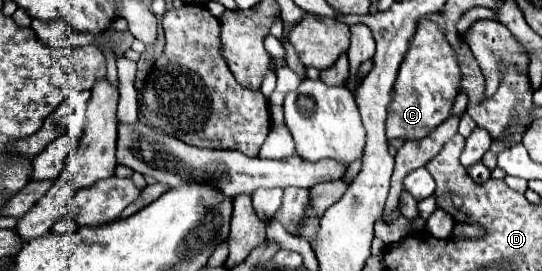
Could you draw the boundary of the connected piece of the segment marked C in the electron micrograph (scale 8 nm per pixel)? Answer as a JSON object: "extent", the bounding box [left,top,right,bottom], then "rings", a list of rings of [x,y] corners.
{"extent":[386,16,462,140],"rings":[[[428,16],[420,18],[416,24],[416,34],[412,36],[412,42],[404,54],[404,62],[400,64],[396,88],[392,90],[392,106],[388,106],[390,112],[386,121],[387,139],[420,140],[438,124],[448,120],[452,104],[460,92],[460,78],[462,72],[444,30]]]}

